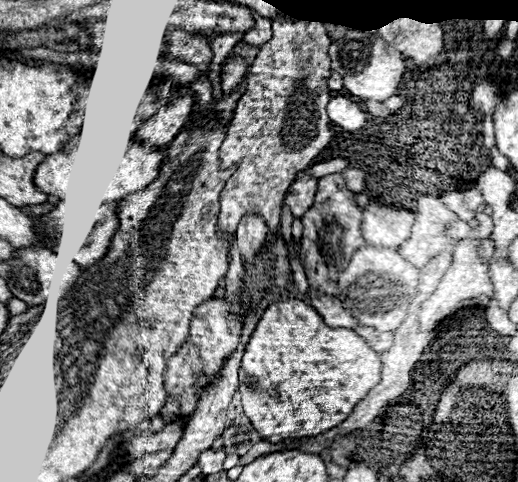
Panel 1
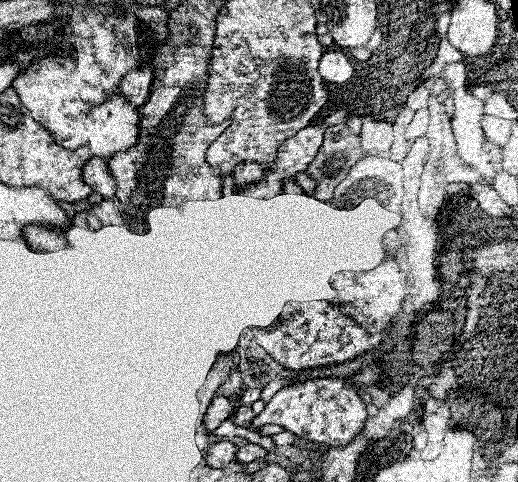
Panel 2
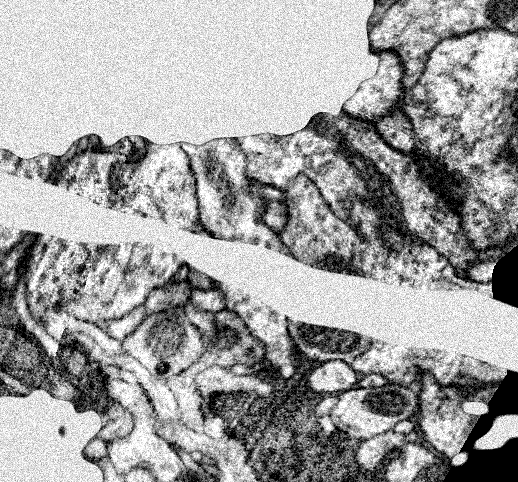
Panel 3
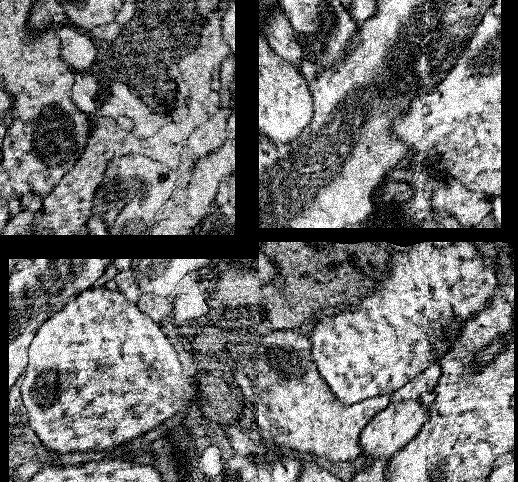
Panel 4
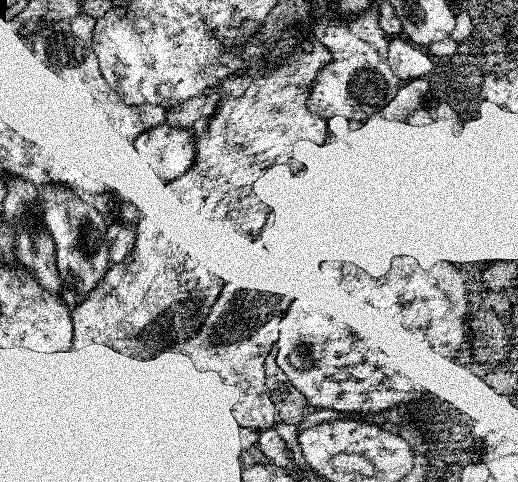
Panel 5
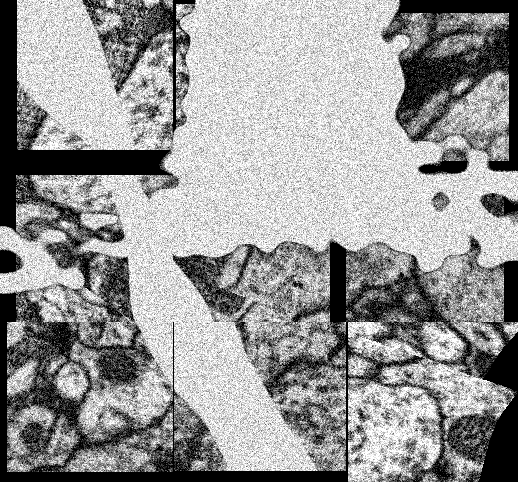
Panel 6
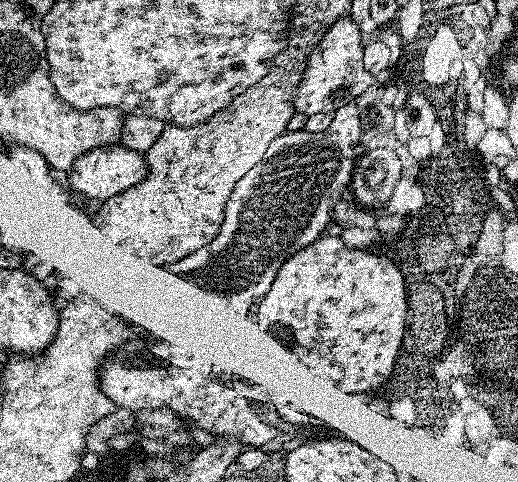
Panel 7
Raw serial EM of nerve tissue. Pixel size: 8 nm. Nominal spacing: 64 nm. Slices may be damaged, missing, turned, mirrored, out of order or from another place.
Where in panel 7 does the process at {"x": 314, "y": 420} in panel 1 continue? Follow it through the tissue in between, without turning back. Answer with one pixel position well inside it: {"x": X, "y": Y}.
{"x": 331, "y": 327}

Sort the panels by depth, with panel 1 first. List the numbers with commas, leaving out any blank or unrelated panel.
1, 2, 3, 4, 5, 6, 7

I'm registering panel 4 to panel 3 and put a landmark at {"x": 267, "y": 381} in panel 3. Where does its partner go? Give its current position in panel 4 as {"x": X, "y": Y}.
{"x": 113, "y": 93}

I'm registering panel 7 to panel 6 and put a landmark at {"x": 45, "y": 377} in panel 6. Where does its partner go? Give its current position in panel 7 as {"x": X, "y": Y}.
{"x": 395, "y": 40}

